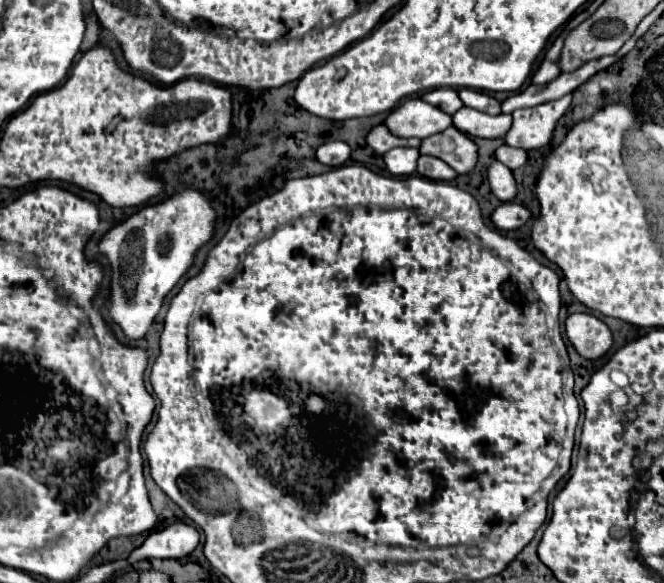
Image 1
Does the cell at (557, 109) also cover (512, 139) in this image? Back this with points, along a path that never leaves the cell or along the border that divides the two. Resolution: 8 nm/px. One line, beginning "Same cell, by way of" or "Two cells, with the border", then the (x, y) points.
Same cell, by way of (558, 110), (546, 123), (531, 123)

